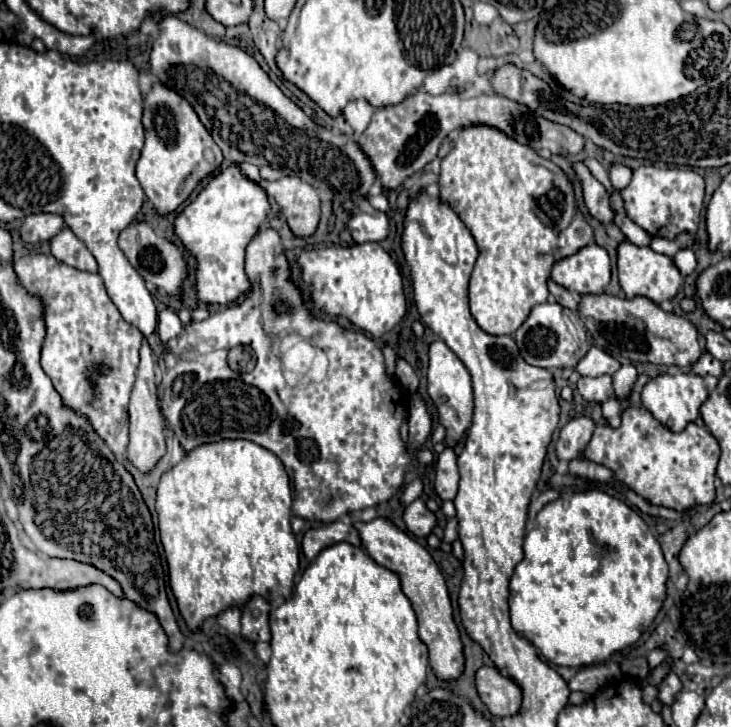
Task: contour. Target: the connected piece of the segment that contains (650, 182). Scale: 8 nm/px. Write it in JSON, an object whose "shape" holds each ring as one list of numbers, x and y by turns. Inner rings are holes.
{"shape":[[639,166,633,174,631,184,621,190,625,210,629,216,635,216,633,222,639,224,649,236,663,236,673,240,683,230,697,232,703,198,705,198,705,182,703,178,687,168,655,168,655,166]]}

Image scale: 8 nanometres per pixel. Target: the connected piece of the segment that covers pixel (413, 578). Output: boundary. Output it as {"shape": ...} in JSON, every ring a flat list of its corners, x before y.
{"shape":[[373,518,369,522,353,520,353,526,359,532,361,546,367,550,367,554,381,566,393,570,401,578,401,586,405,596,411,600,413,610,417,614,419,622,419,638,429,648,429,660,435,670,435,674,443,680,457,678,463,672,463,646,459,640,457,626,453,622,453,608,447,594,445,580,433,562,431,554,411,536,407,536,403,530,399,530,389,518]]}

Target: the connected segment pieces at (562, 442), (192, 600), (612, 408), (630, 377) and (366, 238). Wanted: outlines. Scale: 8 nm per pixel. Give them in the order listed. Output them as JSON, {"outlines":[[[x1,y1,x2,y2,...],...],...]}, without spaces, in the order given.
{"outlines":[[[577,416,569,420,569,424,561,430,557,440,557,458,559,460,577,458,589,444,593,430,595,430,595,422,589,416]],[[225,438,185,452,179,464,161,476,155,508,169,566,169,586,191,630,229,606,241,608,253,594,269,602,277,596,291,596,293,576,299,570,299,546,291,530,291,484,283,462,267,448,251,440]],[[611,398,611,400,607,400,607,402,603,402,601,404,601,408,603,408,603,418,607,420,607,424,611,426,611,428,615,428,617,424,619,424,619,414,621,414,621,404,615,400,615,398]],[[621,366,615,374,613,374,613,388,615,388,615,398,619,402,627,400,629,394,633,392,633,386,639,378,639,372,635,370,635,366]],[[379,210,357,212,351,216,347,228,357,244,381,242,389,236,389,218,385,212]]]}

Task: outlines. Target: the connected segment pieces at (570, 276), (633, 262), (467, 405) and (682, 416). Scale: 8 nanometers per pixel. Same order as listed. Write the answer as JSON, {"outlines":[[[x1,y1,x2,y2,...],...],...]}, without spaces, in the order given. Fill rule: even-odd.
{"outlines":[[[591,242,575,254,557,260,551,268,551,278,575,294,605,292,611,280,609,254,605,248]],[[623,240,617,246,617,272,619,272,621,288,627,298,645,296,645,298,651,298,655,304,675,298,679,288,683,286,683,276,679,274,679,268,675,266,671,256,659,254,649,246,643,246,643,248,635,246,629,240]],[[435,340,435,342,429,344,429,372,427,372,427,380,429,380,429,396,431,396,431,400,435,400,437,410,439,410,439,420,441,420,441,424,447,430,445,444,455,448,455,444,461,440,461,436,465,434,467,426,471,424,473,390,471,390,471,376,467,374,467,368,447,348,447,344,443,340],[441,396,447,396,447,400,441,402]],[[677,372,677,374,661,374,657,378,651,378,643,386,641,404,671,432,681,432,689,422,695,422,699,418,699,408,707,400,707,396,709,396,709,390,701,376,693,372]]]}

